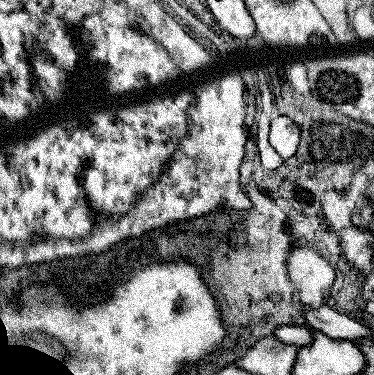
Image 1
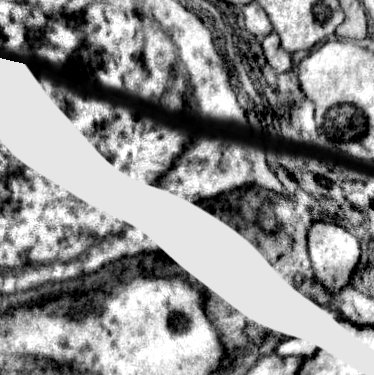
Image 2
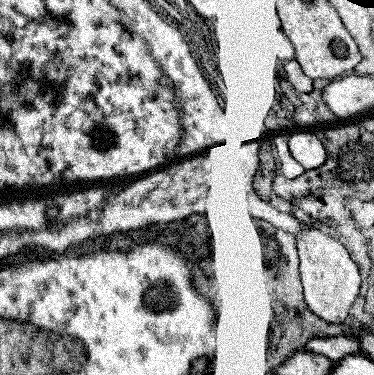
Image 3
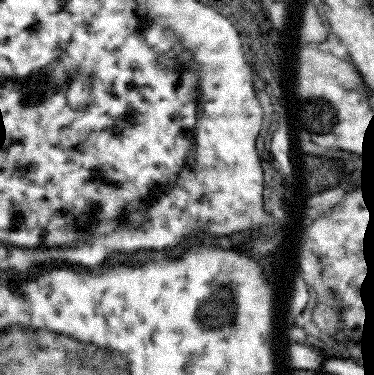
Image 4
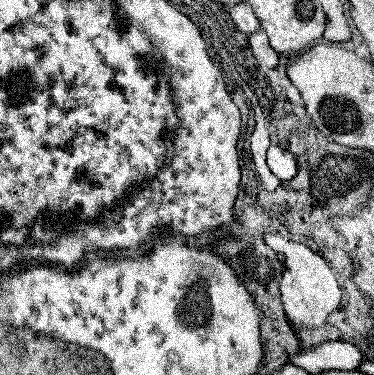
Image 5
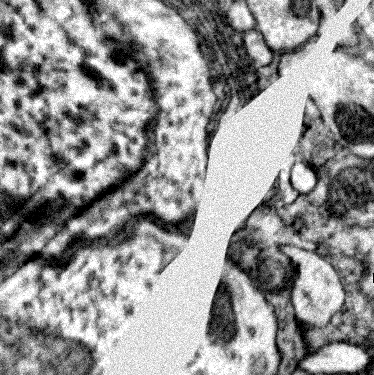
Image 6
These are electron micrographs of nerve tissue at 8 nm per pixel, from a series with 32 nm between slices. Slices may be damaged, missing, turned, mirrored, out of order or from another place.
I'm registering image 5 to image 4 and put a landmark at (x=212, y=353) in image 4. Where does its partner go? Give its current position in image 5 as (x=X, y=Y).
(x=192, y=354)

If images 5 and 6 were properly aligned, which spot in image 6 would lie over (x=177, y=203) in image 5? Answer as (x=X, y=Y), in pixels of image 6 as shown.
(x=161, y=193)

